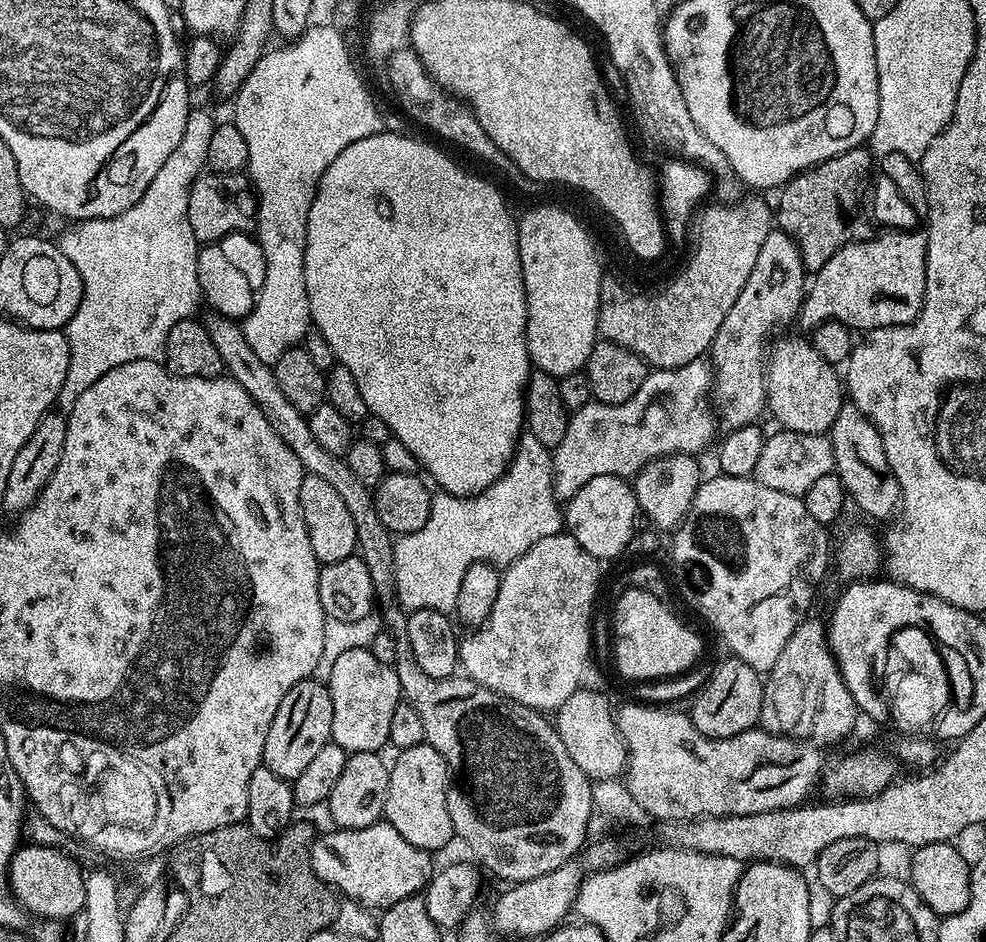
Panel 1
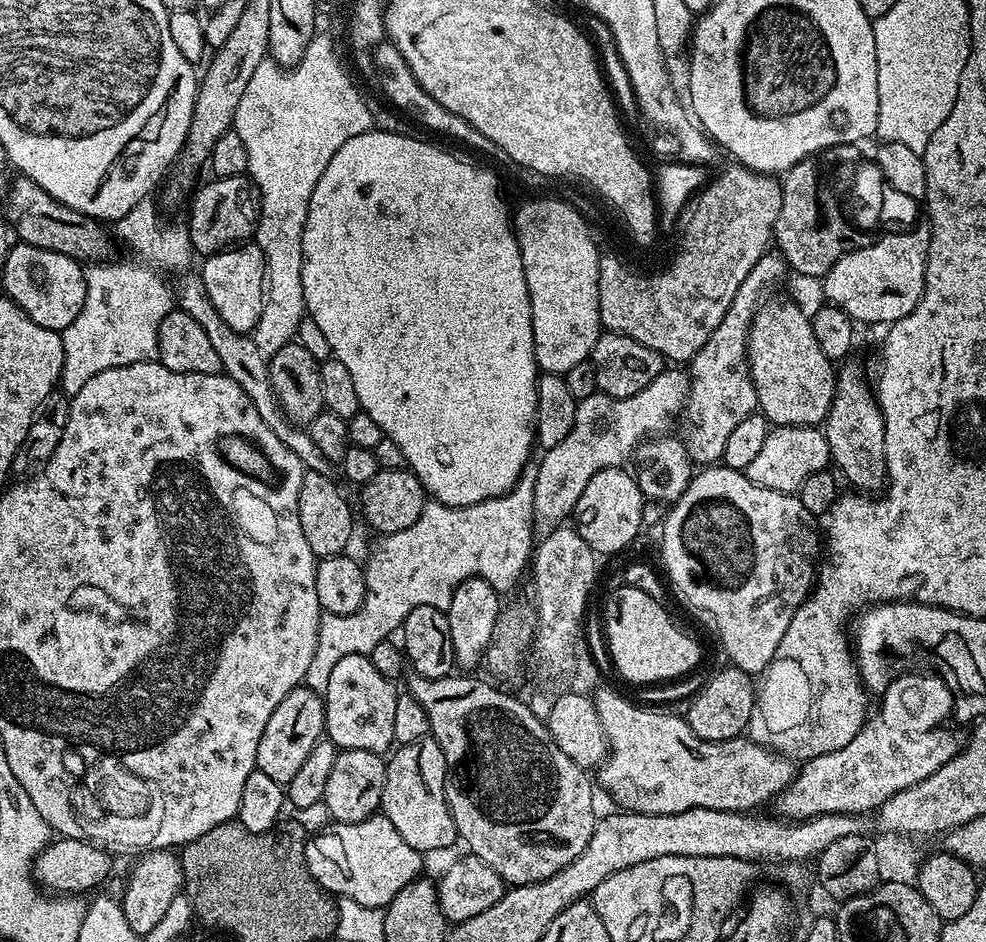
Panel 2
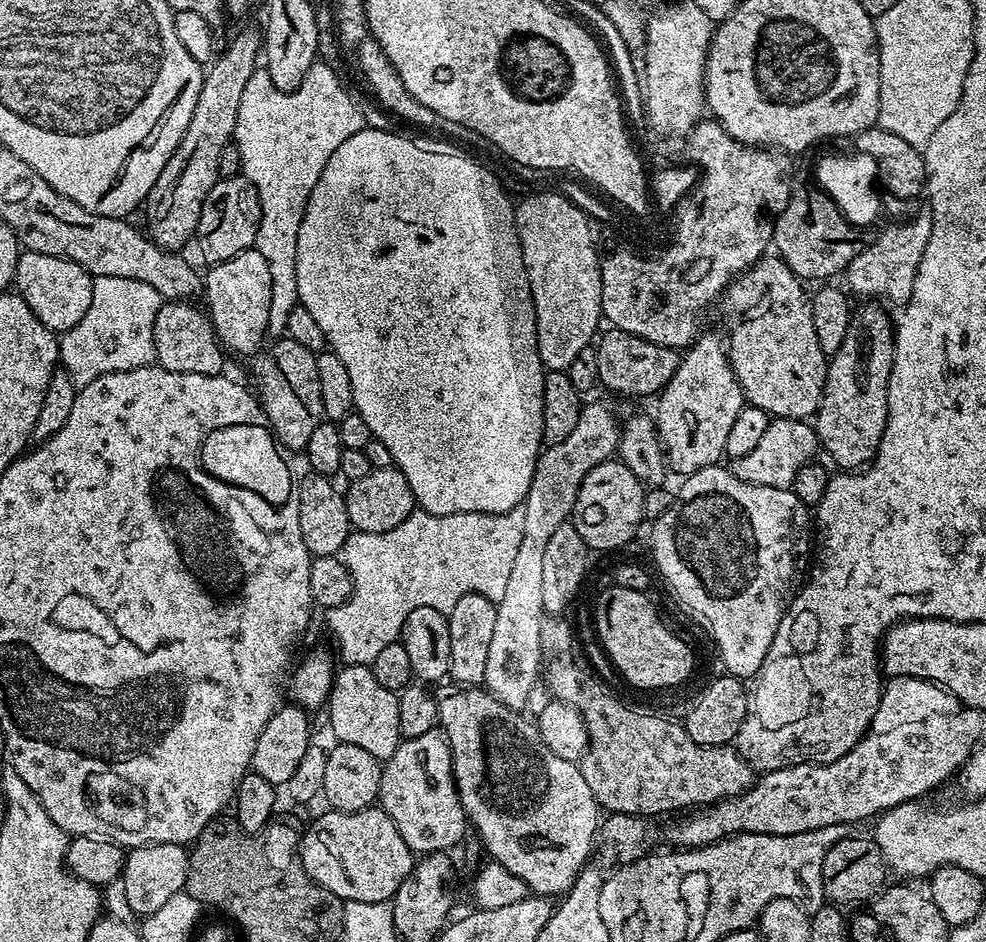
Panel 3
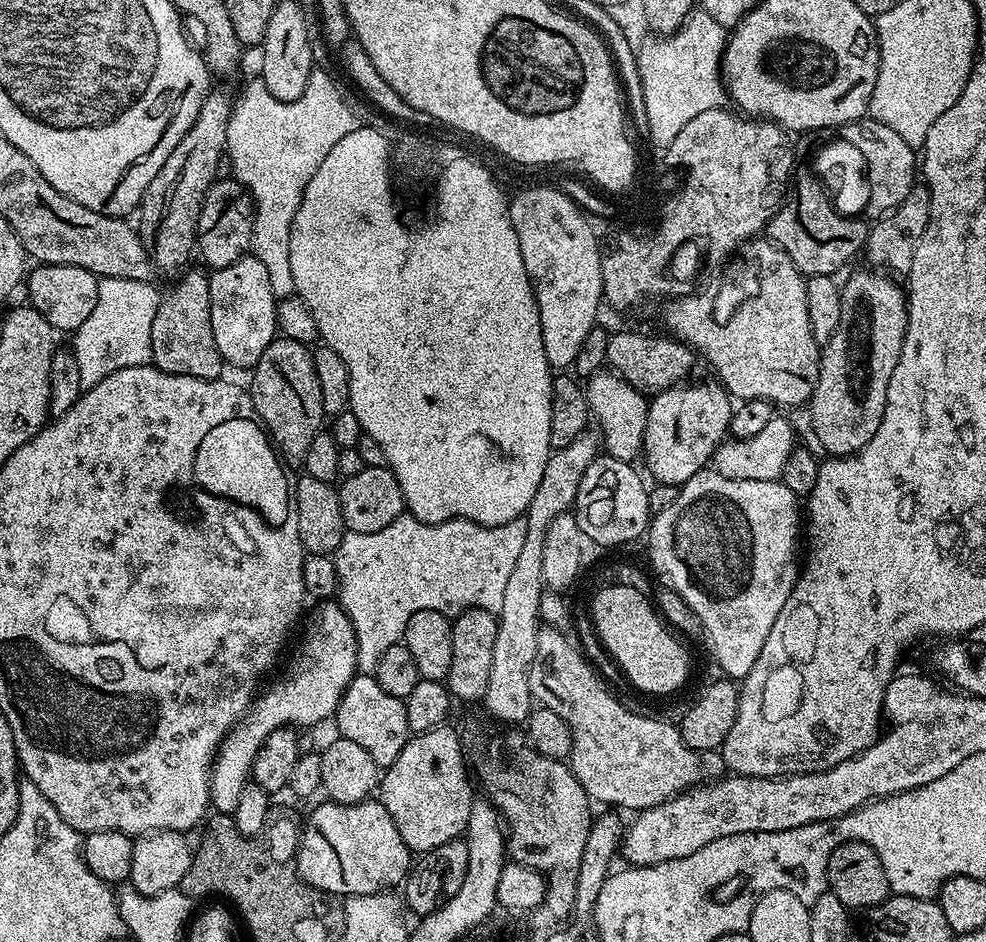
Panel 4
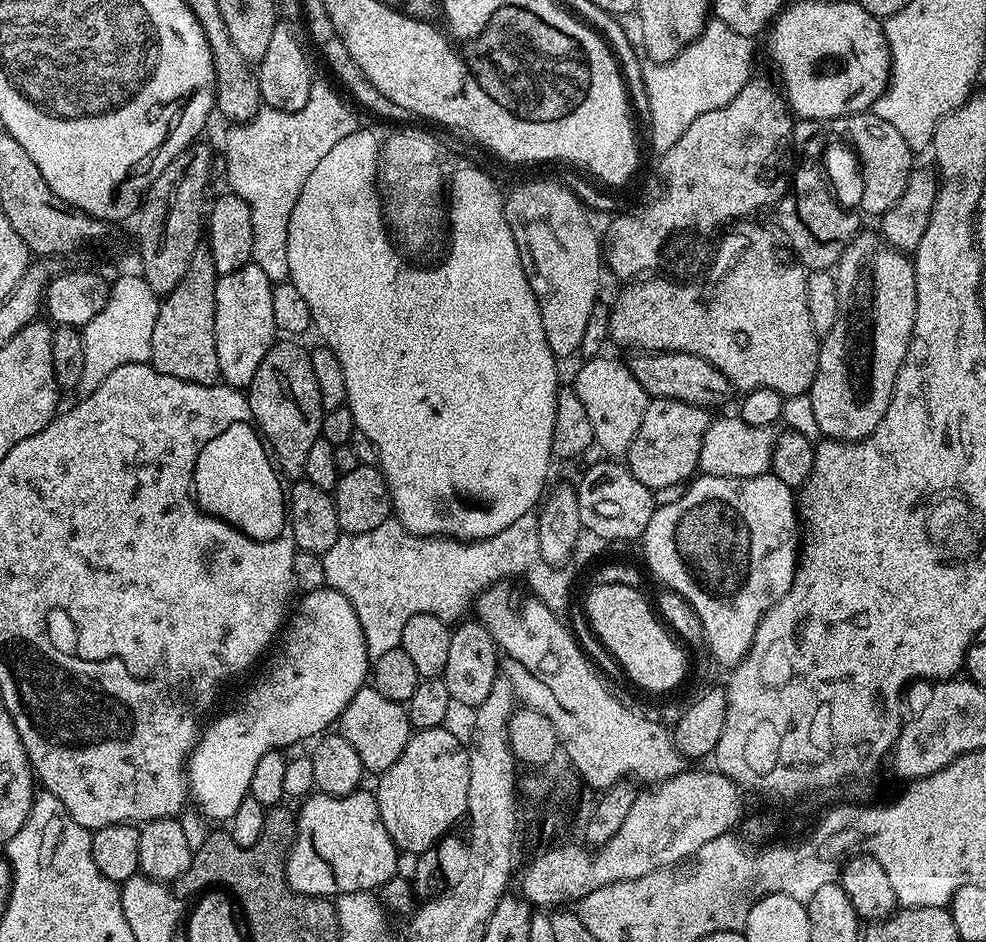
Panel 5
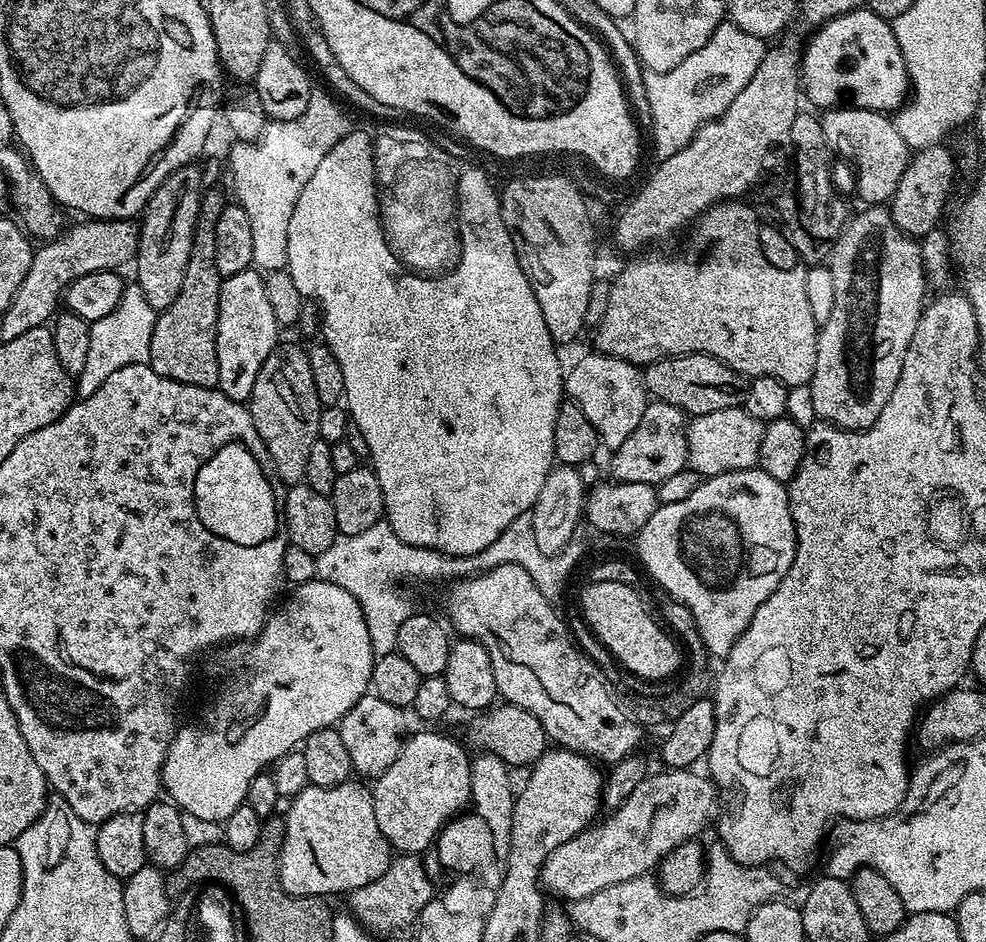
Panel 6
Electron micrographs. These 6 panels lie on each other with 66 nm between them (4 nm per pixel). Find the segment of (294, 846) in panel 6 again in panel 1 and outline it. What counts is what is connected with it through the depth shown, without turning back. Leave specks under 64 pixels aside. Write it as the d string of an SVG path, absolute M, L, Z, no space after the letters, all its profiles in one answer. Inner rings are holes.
M381 822L365 828L336 828L317 835L312 844L312 869L329 888L372 910L383 910L402 898L423 893L432 879L433 857L410 846L394 826Z

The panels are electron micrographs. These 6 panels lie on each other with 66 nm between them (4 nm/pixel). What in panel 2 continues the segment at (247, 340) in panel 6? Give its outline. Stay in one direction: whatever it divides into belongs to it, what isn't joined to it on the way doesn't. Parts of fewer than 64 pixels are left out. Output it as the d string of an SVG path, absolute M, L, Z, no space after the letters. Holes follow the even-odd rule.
M245 242L239 246L225 248L223 252L215 252L203 263L204 268L199 269L199 274L202 282L206 282L206 294L210 294L210 302L214 302L218 314L222 314L222 322L226 322L230 330L251 333L262 318L266 299L264 251L255 243Z

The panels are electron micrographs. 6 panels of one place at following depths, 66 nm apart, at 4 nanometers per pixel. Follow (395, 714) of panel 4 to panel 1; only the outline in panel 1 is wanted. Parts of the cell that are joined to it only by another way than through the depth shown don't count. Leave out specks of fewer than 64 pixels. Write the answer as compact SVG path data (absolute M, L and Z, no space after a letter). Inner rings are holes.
M371 647L346 650L334 662L327 680L330 702L334 702L331 743L353 752L380 752L390 738L394 706L402 703L400 683L395 667L378 662Z

